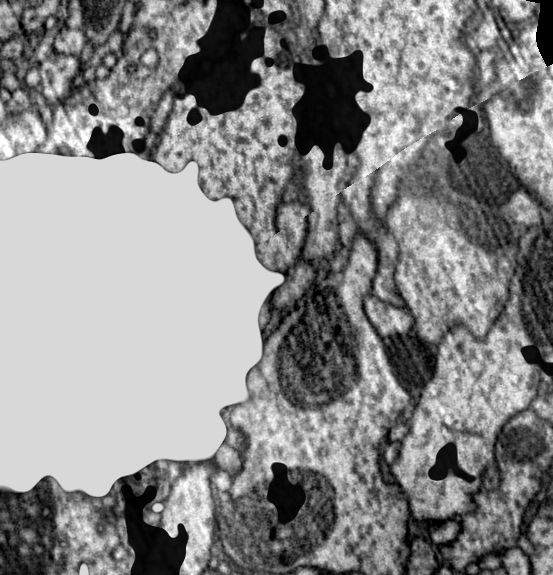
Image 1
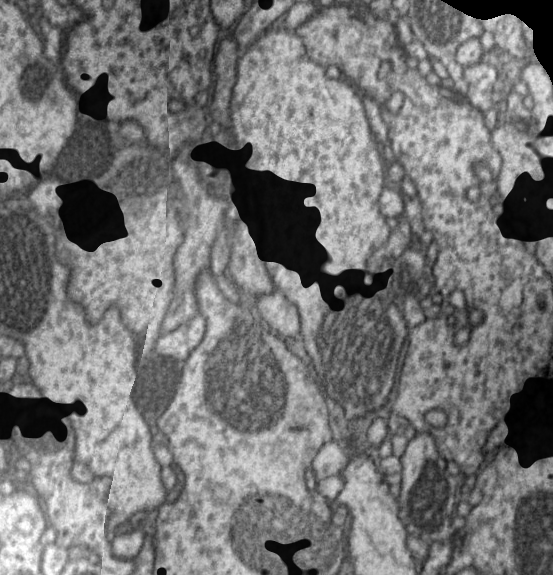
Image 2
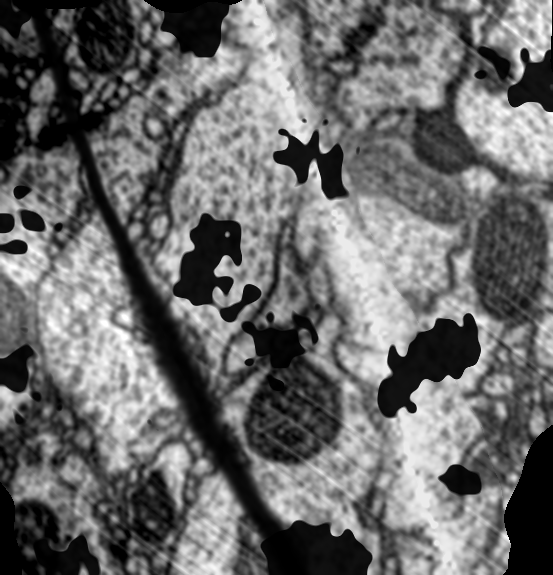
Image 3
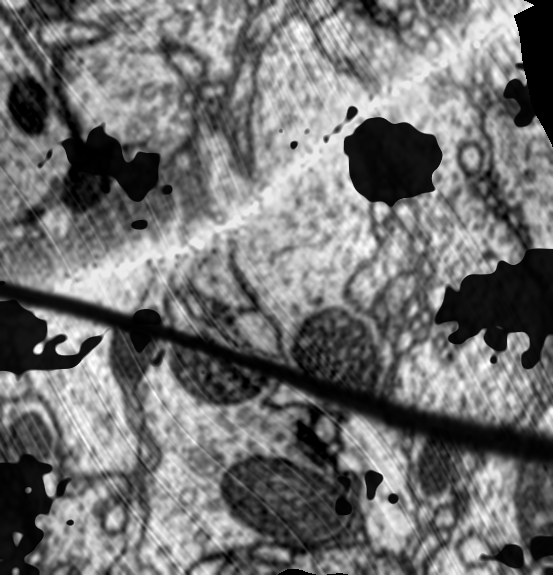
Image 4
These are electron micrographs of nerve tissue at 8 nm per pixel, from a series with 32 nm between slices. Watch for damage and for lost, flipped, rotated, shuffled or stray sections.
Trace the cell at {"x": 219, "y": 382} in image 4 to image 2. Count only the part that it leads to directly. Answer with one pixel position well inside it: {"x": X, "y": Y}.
{"x": 249, "y": 515}

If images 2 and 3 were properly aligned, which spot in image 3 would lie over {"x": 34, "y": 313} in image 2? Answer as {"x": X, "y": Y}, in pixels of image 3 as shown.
{"x": 492, "y": 302}

